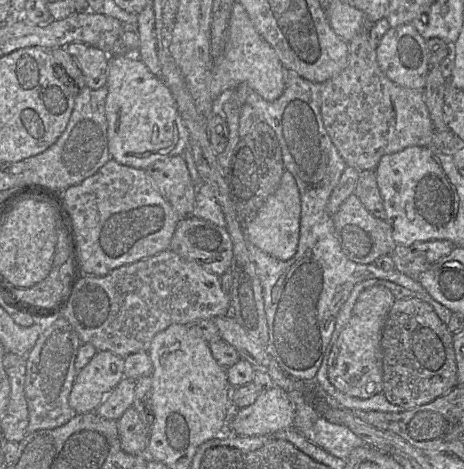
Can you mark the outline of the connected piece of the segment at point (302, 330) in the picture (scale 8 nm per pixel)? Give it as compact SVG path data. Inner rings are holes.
M286 68L283 69L283 76L284 91L274 101L263 99L246 83L240 83L236 87L236 93L242 104L248 104L254 109L257 121L267 123L274 130L281 147L284 168L293 175L297 183L301 201L297 251L292 258L283 261L265 253L249 241L246 242L246 247L263 290L264 311L269 332L266 350L290 377L314 382L334 330L337 314L356 284L375 278L396 283L413 292L424 293L426 290L419 282L396 269L385 271L378 268L375 263L359 264L349 260L342 252L335 235L333 216L327 210L327 202L347 165L333 144L322 120L321 84L311 82Z

